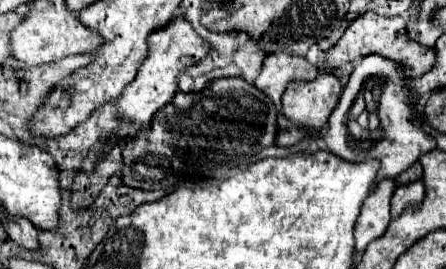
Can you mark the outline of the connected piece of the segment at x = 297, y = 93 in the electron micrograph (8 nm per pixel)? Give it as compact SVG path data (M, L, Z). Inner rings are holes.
M319 73L313 81L291 81L283 93L283 115L299 127L321 131L339 93L341 83L333 73Z

